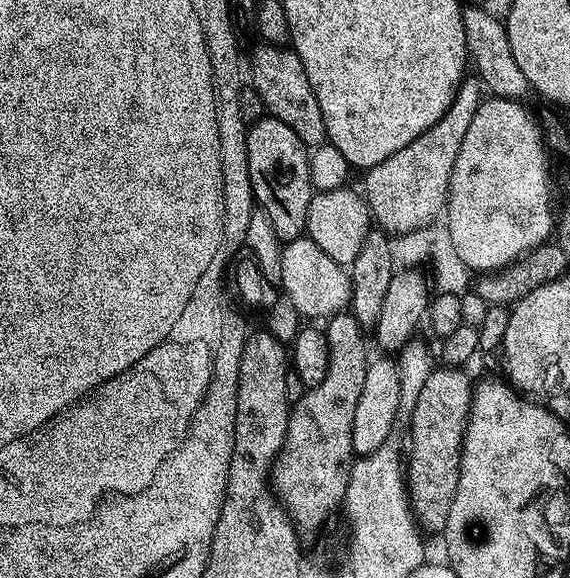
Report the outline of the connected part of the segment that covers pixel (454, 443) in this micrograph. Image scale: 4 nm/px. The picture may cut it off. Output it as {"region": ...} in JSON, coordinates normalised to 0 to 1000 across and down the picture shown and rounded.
{"region":[[[768,631],[754,644],[726,720],[718,725],[719,765],[714,777],[714,843],[718,874],[747,919],[779,919],[784,893],[791,893],[791,872],[798,867],[798,844],[805,844],[809,822],[809,770],[823,734],[830,704],[832,656],[823,656],[821,638]]]}

